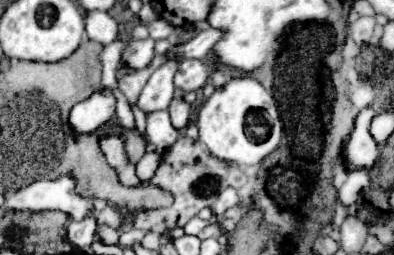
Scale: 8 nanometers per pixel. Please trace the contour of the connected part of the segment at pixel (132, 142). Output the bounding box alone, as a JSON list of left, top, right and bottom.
[128,129,148,163]

